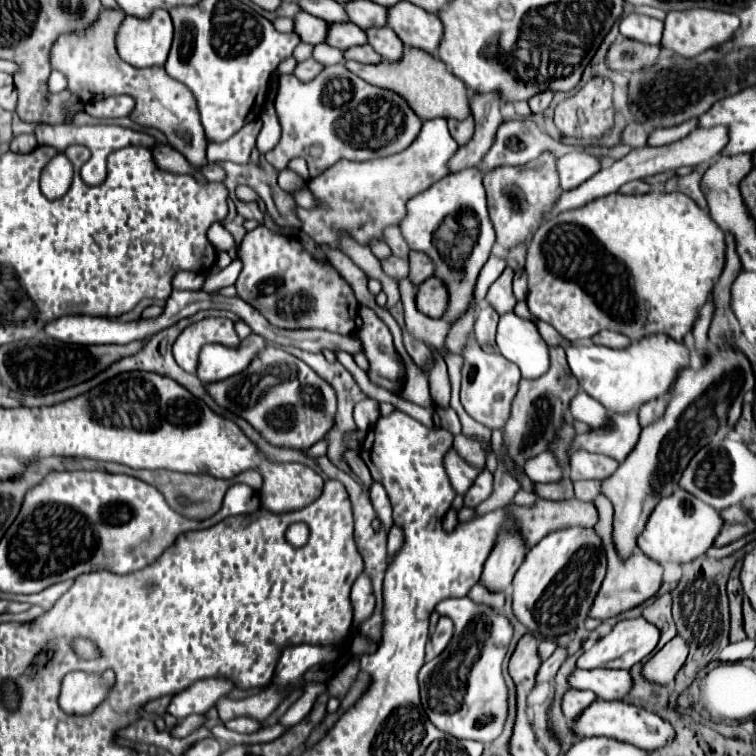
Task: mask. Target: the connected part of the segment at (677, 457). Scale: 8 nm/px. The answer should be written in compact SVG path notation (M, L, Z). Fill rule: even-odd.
M733 342L719 344L717 350L703 360L699 370L693 370L691 366L681 368L671 388L671 400L665 414L641 430L639 442L625 462L619 464L613 476L603 480L603 494L615 506L613 538L619 556L627 558L633 554L637 548L637 536L643 530L651 510L661 498L671 496L689 460L719 428L719 420L725 420L729 430L735 426L741 416L743 396L747 390L753 390L753 386L755 378L751 364Z

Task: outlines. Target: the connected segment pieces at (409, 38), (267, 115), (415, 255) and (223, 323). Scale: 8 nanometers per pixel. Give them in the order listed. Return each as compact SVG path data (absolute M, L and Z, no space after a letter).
M411 2L391 6L387 26L391 26L407 46L425 50L427 54L433 54L439 48L439 40L443 40L443 22Z
M267 102L263 106L263 112L261 112L261 120L263 120L263 128L257 136L257 148L261 154L269 152L271 148L275 148L275 144L279 142L279 136L281 136L281 128L279 128L279 116L275 112L275 106L273 102Z
M411 252L409 254L409 264L411 264L411 272L409 272L409 280L419 286L423 284L423 280L427 280L427 276L435 274L435 264L429 256L425 256L425 252Z
M205 318L187 326L187 330L183 330L173 344L173 356L185 372L195 374L199 362L199 348L213 342L227 348L239 348L241 340L229 318Z

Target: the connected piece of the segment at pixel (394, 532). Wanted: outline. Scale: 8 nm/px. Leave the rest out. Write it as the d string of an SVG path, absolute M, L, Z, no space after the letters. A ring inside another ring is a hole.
M393 524L391 530L389 530L389 544L387 544L387 552L389 552L389 556L393 556L393 554L401 548L401 544L403 544L401 528L399 528L397 524Z

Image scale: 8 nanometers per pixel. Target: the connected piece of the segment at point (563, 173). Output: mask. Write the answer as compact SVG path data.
M571 152L571 154L557 158L561 190L573 190L575 186L591 178L595 172L599 172L599 168L601 168L599 160L585 152Z

